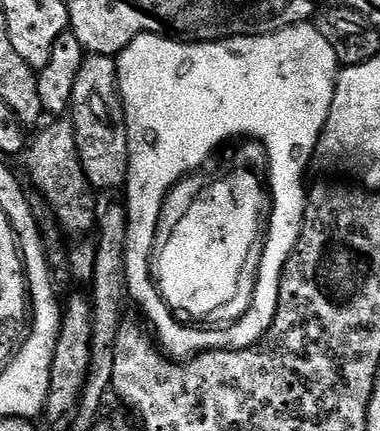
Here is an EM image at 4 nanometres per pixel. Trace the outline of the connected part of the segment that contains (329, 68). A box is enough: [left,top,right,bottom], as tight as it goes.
[117,23,341,359]

